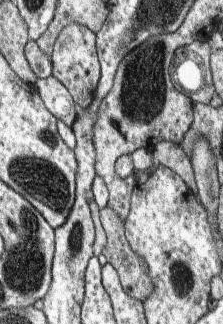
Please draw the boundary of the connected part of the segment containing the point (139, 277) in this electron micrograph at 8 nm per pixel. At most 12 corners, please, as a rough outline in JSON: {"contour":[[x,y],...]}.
{"contour":[[100,210],[102,255],[125,292],[141,303],[154,292],[147,264],[134,252],[124,220]]}

